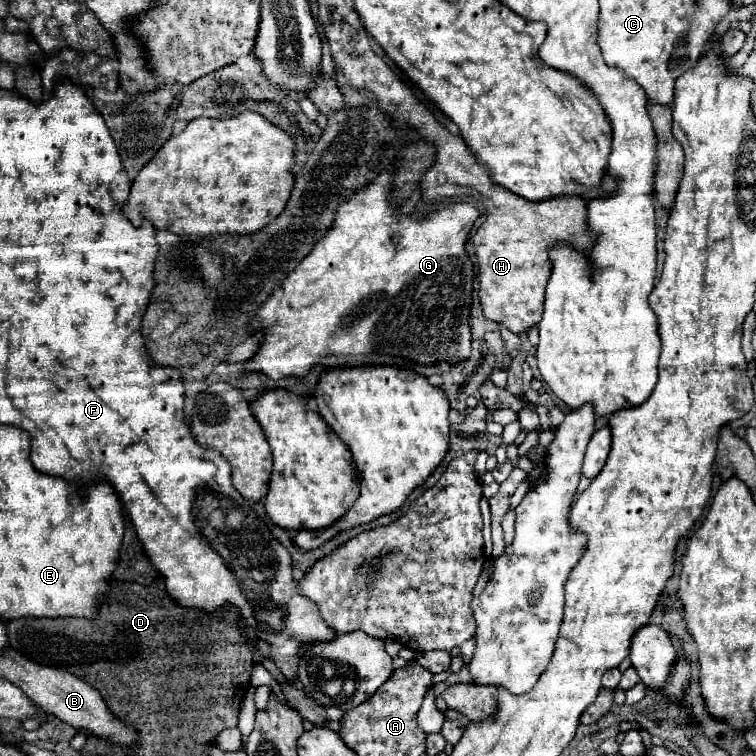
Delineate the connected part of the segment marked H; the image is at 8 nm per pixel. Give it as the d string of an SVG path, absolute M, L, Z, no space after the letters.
M514 195L512 209L502 209L502 211L492 209L492 211L494 213L486 215L482 227L474 235L474 251L480 261L478 279L480 279L480 301L482 301L484 317L490 321L496 321L498 325L504 325L512 333L526 333L542 319L544 289L552 275L552 261L548 255L548 249L564 241L588 257L592 251L592 245L596 243L596 235L588 231L586 203L576 197L556 197L556 199L532 203Z

